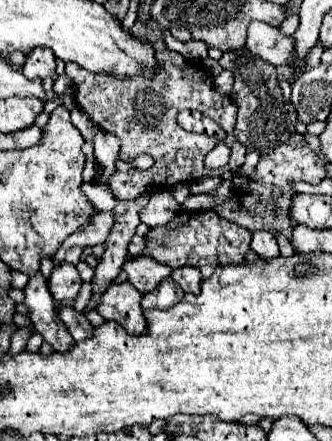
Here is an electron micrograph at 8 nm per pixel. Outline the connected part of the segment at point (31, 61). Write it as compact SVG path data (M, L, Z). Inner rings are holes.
M46 48L32 50L30 56L26 56L22 74L28 80L36 80L36 78L38 80L44 80L44 78L56 80L58 78L58 74L56 74L56 58L54 58L52 50L46 50Z

